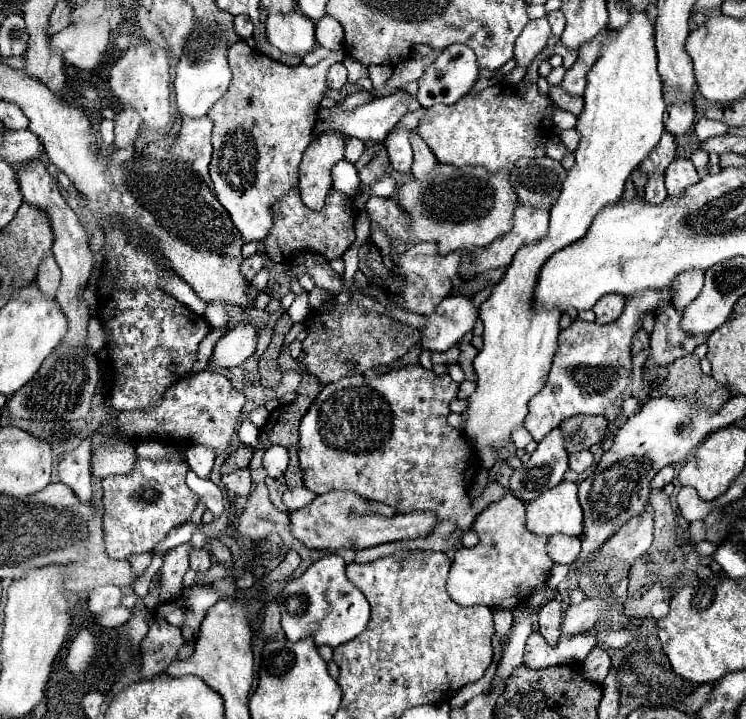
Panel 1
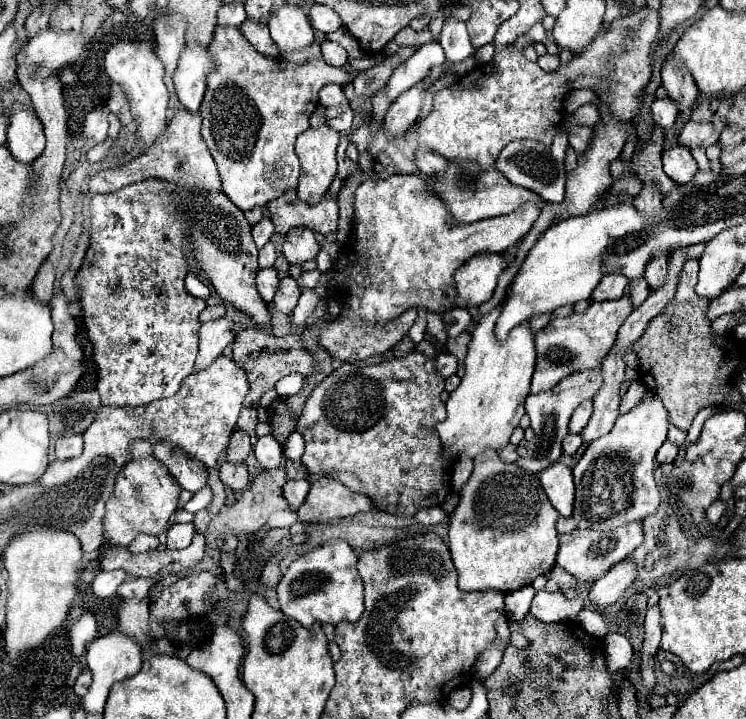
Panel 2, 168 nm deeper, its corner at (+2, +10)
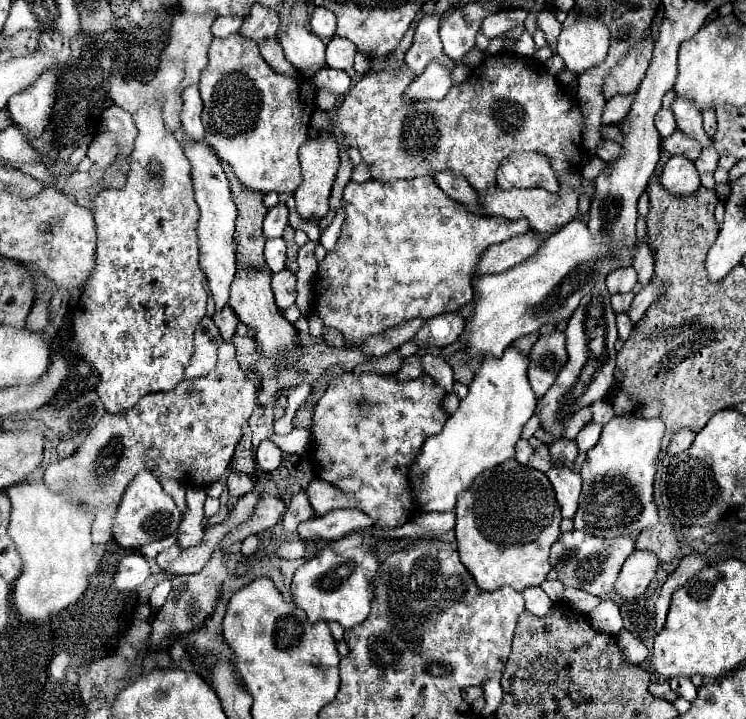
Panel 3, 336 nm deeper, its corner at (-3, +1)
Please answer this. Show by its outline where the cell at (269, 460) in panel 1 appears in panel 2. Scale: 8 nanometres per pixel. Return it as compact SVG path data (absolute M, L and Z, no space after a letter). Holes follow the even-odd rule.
M271 434L263 436L255 444L255 458L265 470L277 468L281 464L281 458L283 458L283 446Z

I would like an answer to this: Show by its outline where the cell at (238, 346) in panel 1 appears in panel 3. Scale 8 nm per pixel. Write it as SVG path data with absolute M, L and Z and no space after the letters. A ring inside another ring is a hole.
M204 317L194 331L194 353L184 371L186 379L208 375L216 367L216 353L220 345L220 331L210 317Z

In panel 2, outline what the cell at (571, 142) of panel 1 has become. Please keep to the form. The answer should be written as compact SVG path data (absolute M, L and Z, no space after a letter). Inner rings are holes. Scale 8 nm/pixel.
M585 104L573 114L573 118L579 126L593 126L599 120L599 110L595 104Z

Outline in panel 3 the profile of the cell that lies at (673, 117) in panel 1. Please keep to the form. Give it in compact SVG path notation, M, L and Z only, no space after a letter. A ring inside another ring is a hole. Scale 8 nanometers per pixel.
M660 109L654 117L654 123L656 123L660 137L668 137L676 131L676 121L674 121L674 115L670 109Z

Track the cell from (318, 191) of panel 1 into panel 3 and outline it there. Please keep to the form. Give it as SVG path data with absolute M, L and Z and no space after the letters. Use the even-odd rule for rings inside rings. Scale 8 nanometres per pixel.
M334 135L326 139L308 139L300 149L300 163L302 163L302 185L296 189L296 209L302 219L322 219L328 213L328 199L332 191L332 183L338 171L338 139Z

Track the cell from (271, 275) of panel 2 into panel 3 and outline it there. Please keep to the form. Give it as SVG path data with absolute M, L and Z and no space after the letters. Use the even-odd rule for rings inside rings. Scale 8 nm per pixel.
M288 269L272 275L272 291L280 311L288 309L296 299L296 275Z

